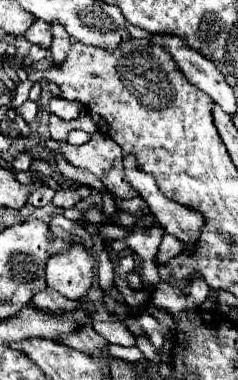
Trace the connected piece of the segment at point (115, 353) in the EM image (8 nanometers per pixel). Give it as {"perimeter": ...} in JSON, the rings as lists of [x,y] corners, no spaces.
{"perimeter":[[[108,344],[104,348],[104,352],[112,357],[126,360],[128,362],[137,362],[143,357],[143,353],[136,346],[124,347]]]}

